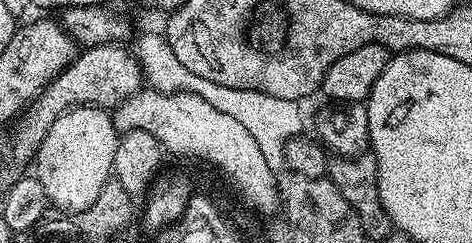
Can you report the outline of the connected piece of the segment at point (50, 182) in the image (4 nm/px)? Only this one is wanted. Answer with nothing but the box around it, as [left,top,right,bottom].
[32,106,120,212]

